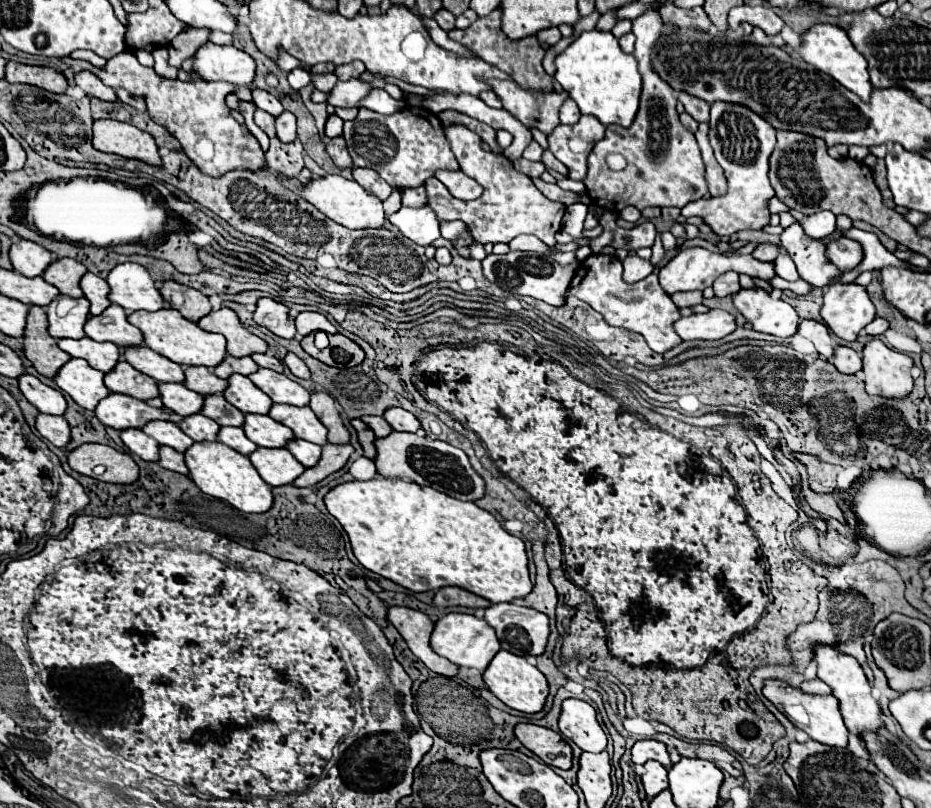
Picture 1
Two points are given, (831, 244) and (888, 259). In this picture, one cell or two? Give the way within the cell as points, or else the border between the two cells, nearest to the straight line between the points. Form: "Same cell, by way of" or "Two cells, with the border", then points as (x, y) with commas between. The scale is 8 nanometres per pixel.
Two cells, with the border (842, 272), (850, 272), (855, 269), (864, 257), (861, 244), (856, 240), (845, 238), (843, 235)

